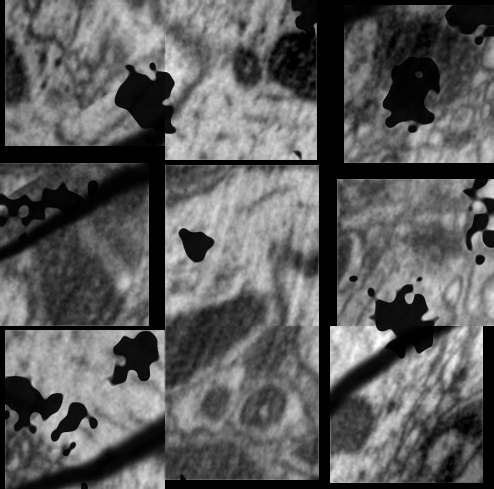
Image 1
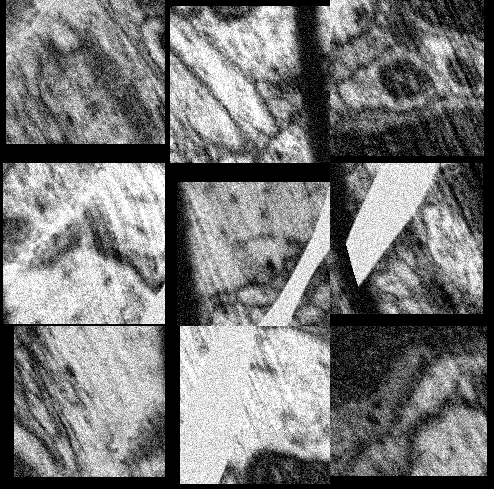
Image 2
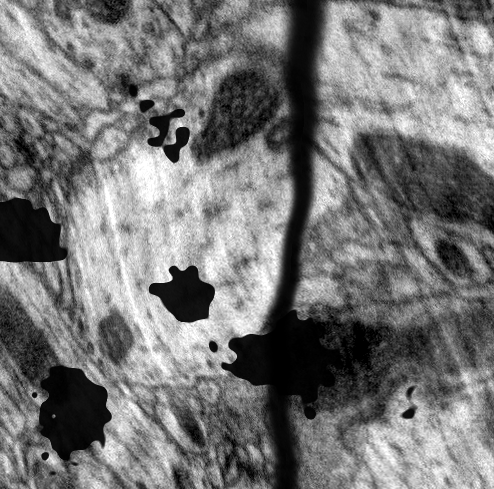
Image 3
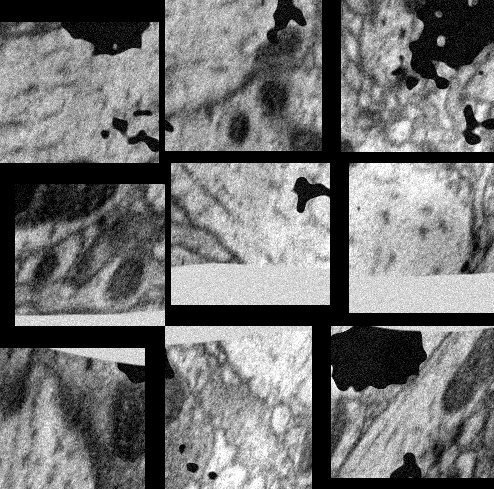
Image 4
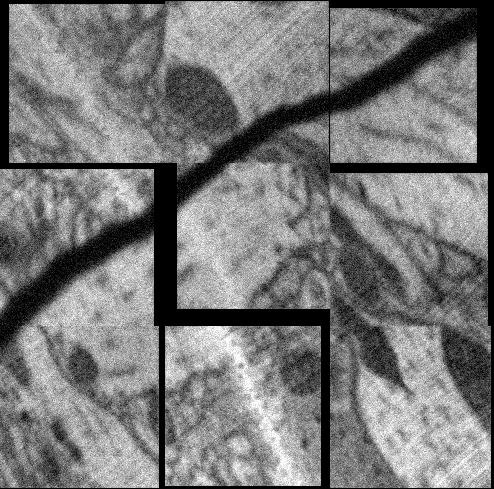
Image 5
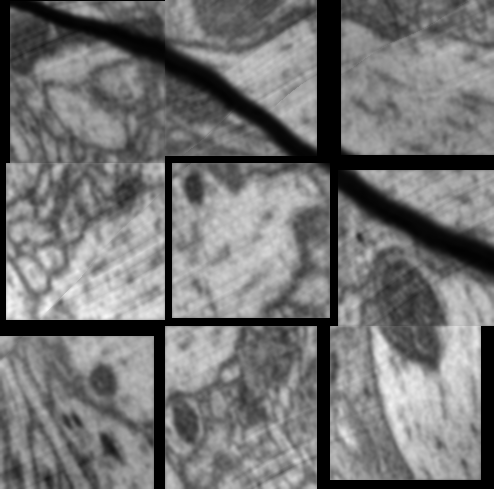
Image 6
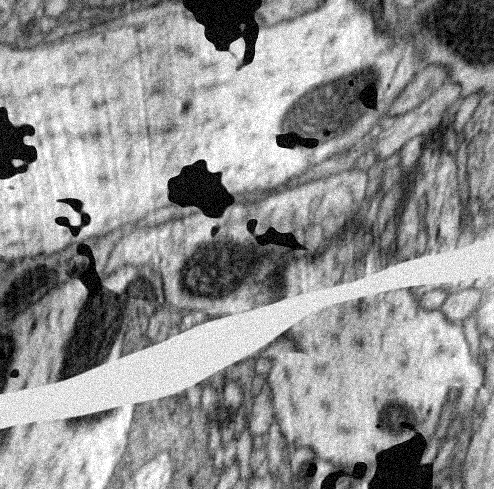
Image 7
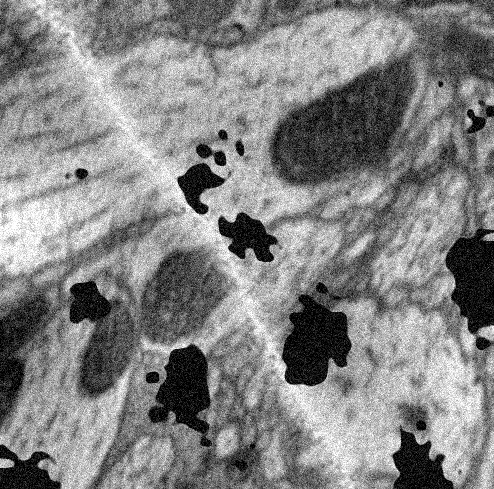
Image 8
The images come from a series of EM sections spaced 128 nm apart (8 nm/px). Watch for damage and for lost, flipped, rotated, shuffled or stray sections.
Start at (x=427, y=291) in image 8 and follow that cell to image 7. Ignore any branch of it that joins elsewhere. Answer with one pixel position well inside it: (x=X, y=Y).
(x=456, y=306)

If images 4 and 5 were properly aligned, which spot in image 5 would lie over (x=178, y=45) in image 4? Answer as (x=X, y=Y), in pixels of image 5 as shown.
(x=307, y=90)

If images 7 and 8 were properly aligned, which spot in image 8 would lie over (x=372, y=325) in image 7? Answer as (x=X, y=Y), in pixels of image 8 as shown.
(x=358, y=308)

